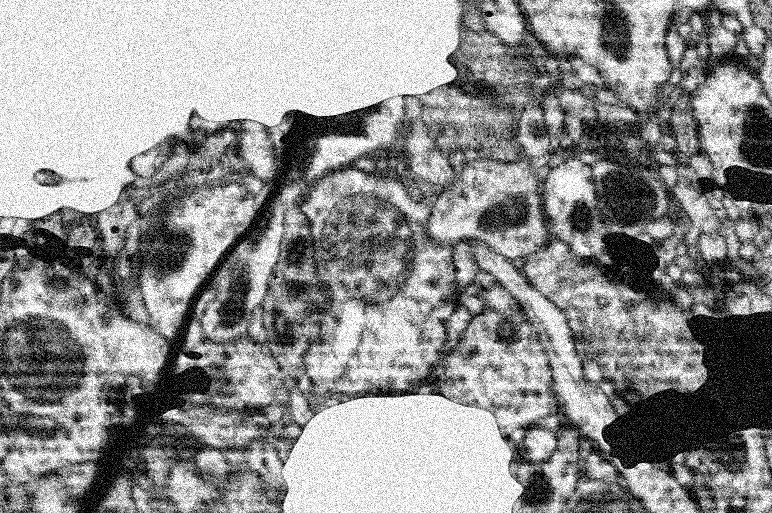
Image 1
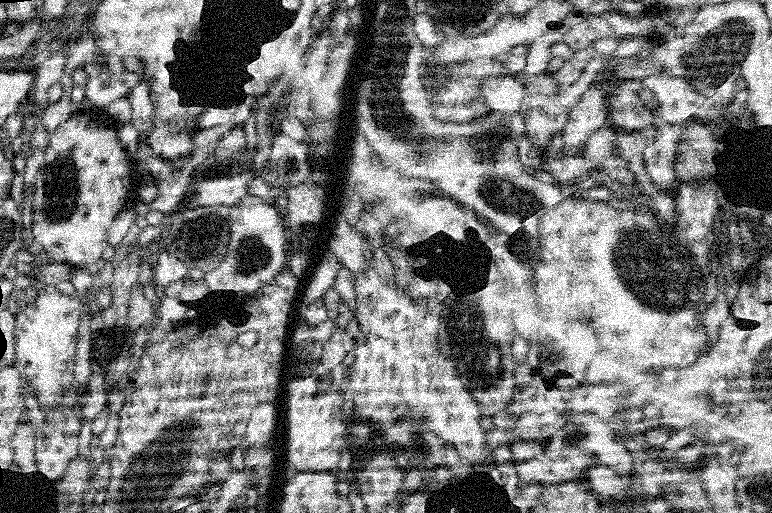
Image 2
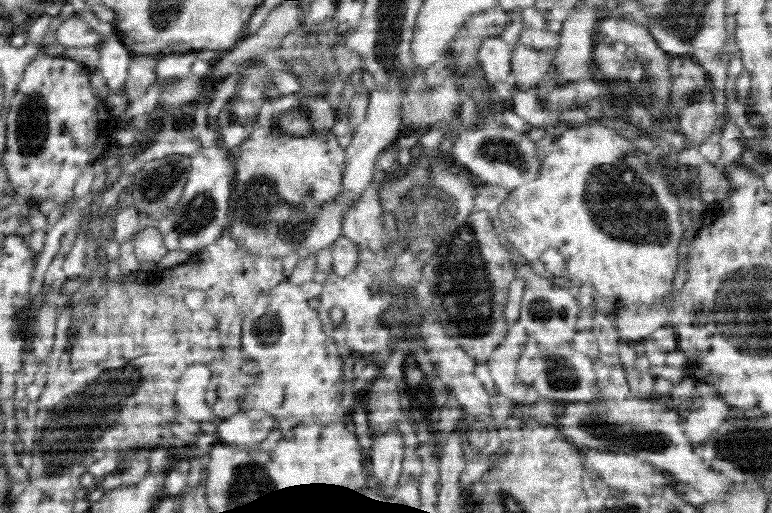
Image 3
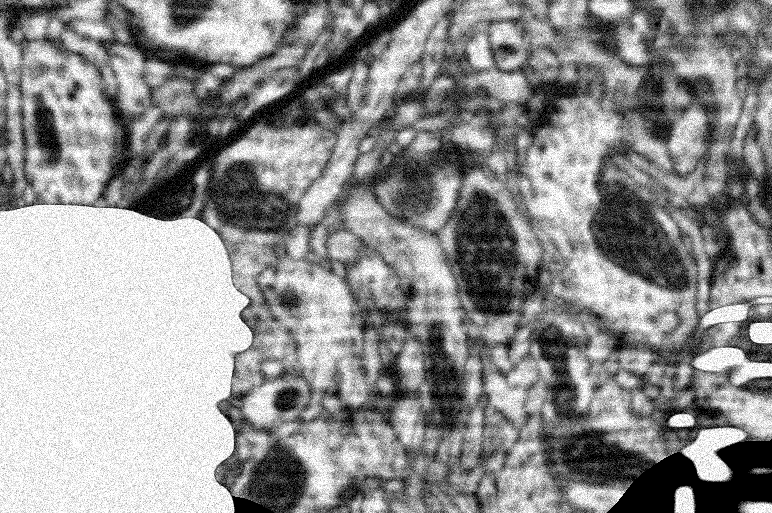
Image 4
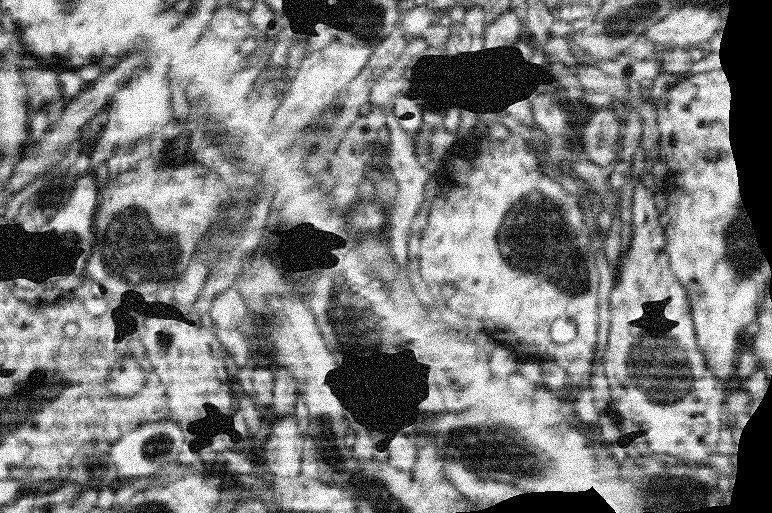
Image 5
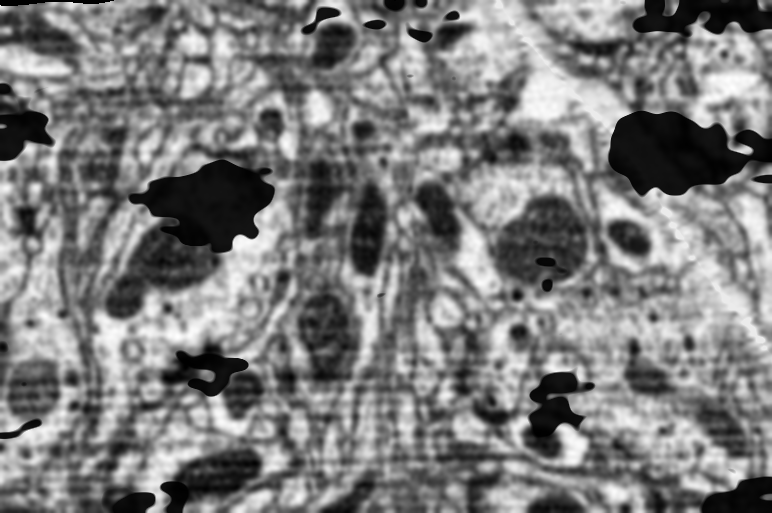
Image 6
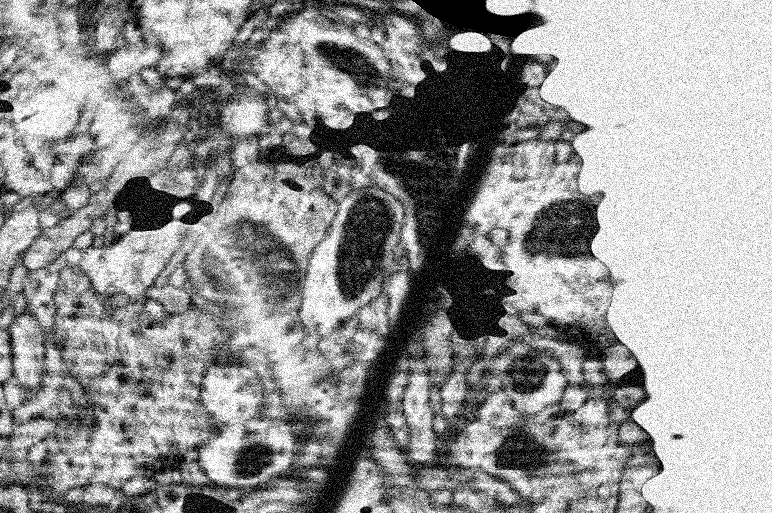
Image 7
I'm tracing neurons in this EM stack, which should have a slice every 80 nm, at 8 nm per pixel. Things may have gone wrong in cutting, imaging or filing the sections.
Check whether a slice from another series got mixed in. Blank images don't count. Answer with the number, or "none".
none

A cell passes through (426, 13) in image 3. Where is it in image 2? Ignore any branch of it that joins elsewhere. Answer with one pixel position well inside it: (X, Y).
(509, 32)

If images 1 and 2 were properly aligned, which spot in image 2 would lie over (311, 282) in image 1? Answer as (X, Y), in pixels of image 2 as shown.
(463, 309)

